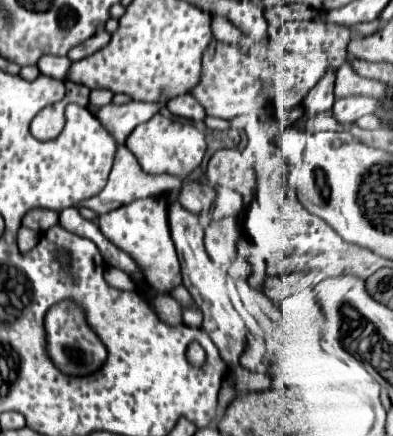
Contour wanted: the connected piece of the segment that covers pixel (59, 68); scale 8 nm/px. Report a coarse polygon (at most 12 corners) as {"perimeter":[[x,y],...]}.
{"perimeter":[[45,56],[39,66],[41,74],[65,80],[71,60]]}

